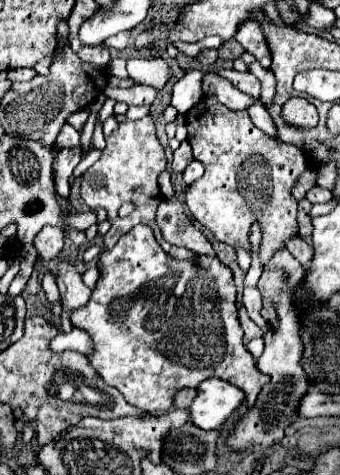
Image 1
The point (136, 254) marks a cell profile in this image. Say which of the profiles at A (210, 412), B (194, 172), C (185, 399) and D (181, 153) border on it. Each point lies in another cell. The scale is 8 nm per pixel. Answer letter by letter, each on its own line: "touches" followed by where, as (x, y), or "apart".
A: touches (226, 381)
B: apart
C: touches (179, 391)
D: apart

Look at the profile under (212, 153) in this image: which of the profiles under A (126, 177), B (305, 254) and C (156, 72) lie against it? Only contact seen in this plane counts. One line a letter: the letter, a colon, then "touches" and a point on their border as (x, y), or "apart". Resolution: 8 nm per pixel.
A: apart
B: touches (290, 239)
C: apart

